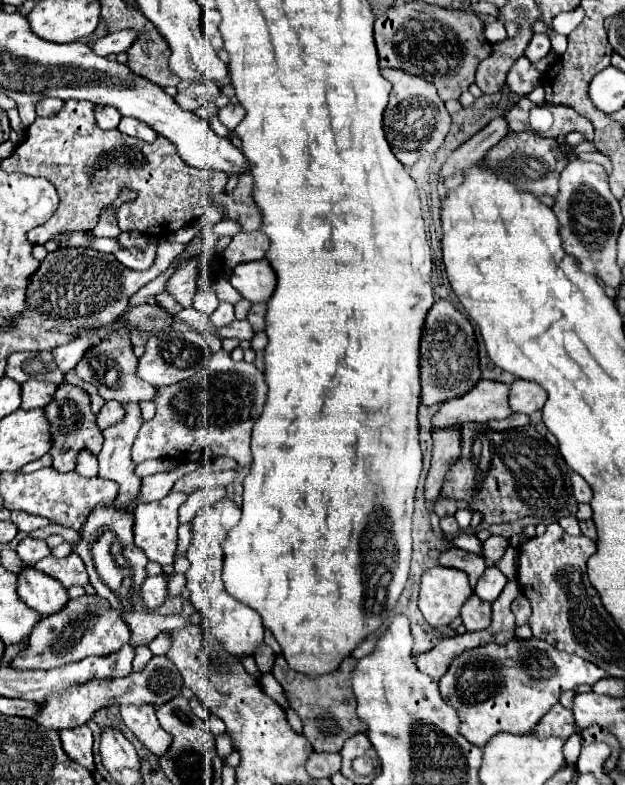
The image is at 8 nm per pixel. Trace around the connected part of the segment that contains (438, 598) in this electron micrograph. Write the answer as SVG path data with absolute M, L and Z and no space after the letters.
M434 566L420 578L418 608L430 626L440 628L460 616L460 608L470 596L472 588L462 570Z

